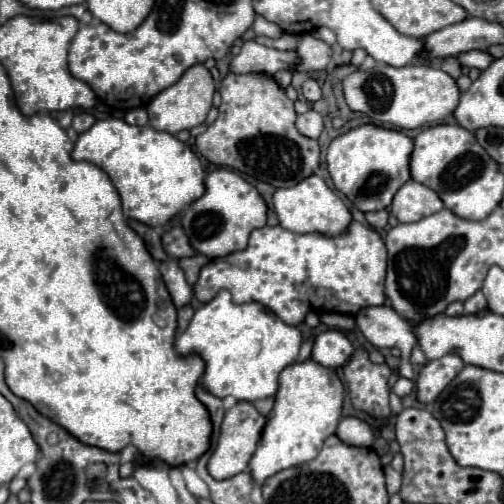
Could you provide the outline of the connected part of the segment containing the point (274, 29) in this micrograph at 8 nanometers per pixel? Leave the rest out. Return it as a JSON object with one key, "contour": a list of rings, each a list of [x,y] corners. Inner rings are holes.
{"contour":[[[257,16],[255,18],[255,24],[253,24],[253,32],[259,36],[269,36],[269,38],[279,38],[283,34],[283,30],[277,26],[277,24],[271,24],[269,20],[265,20],[263,16]]]}

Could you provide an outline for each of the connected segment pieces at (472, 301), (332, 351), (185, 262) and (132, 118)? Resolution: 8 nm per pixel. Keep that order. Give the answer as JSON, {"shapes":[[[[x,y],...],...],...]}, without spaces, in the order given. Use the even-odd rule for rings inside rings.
{"shapes":[[[[475,292],[471,298],[465,300],[465,314],[475,314],[487,306],[485,296],[481,292]]],[[[325,330],[315,338],[311,360],[327,368],[343,366],[355,352],[351,340],[341,330]]],[[[195,254],[193,258],[183,258],[183,260],[179,260],[179,266],[183,268],[183,272],[185,272],[185,276],[187,276],[187,282],[193,286],[195,280],[199,278],[201,268],[207,266],[209,262],[211,262],[211,258],[203,256],[203,254]]],[[[135,108],[125,114],[125,122],[133,126],[145,126],[147,124],[147,110],[145,108]]]]}

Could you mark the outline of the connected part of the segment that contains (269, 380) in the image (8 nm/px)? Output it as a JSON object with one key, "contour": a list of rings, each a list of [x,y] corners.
{"contour":[[[221,290],[195,312],[187,330],[177,334],[175,350],[181,356],[197,352],[205,360],[203,382],[211,394],[255,402],[275,396],[279,372],[297,360],[301,342],[303,338],[297,326],[285,324],[259,302],[235,304],[231,294]]]}

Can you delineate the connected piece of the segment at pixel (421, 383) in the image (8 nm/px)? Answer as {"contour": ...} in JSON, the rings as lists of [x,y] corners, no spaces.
{"contour":[[[447,354],[439,360],[427,362],[415,380],[417,400],[421,404],[435,402],[439,392],[443,392],[443,388],[461,372],[463,366],[465,364],[457,354]]]}

